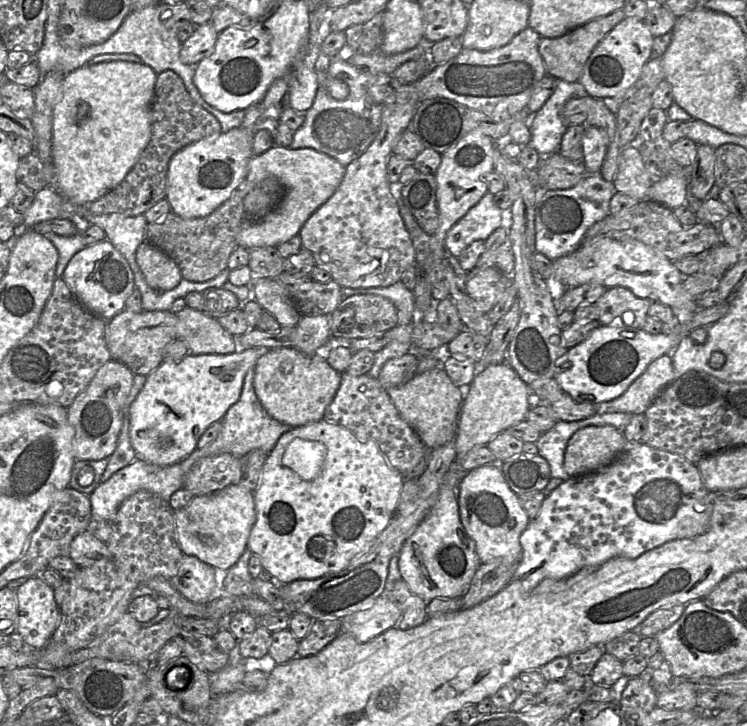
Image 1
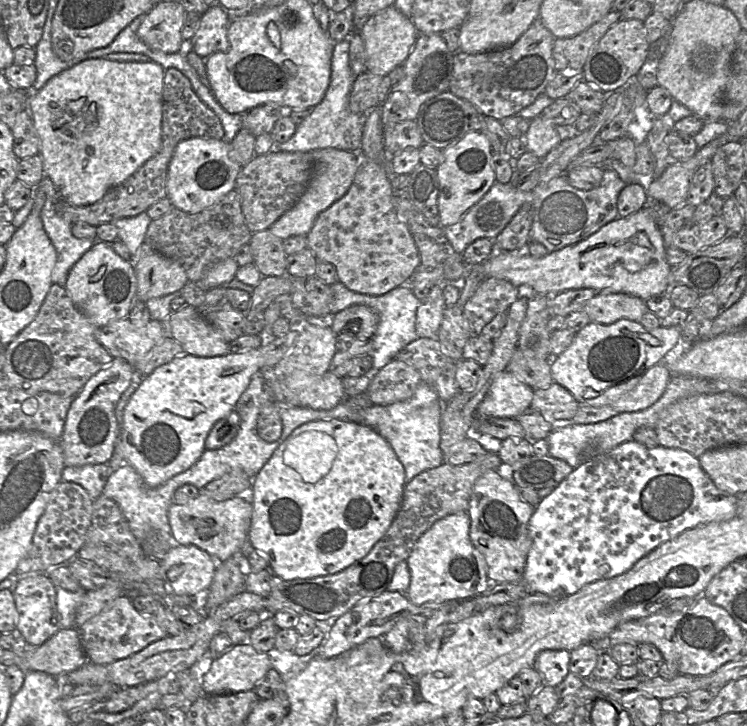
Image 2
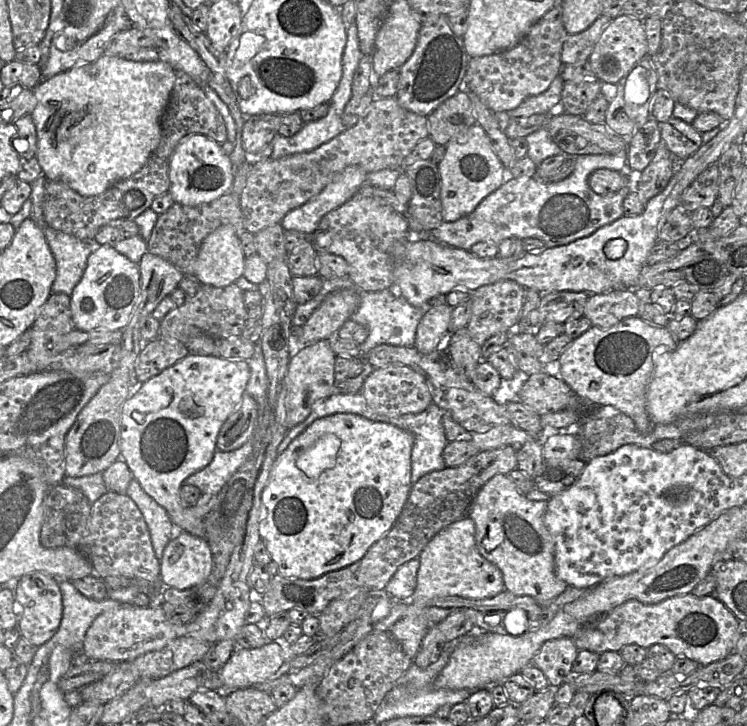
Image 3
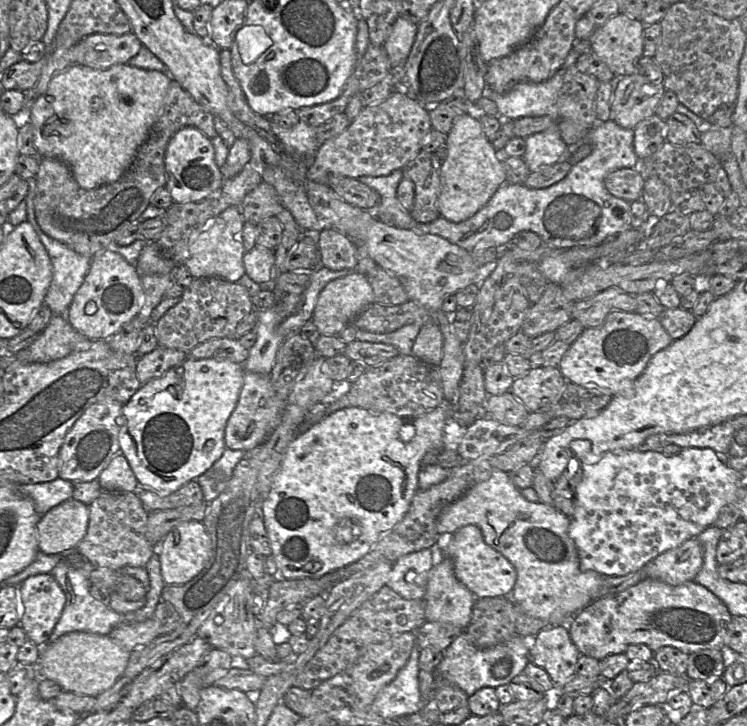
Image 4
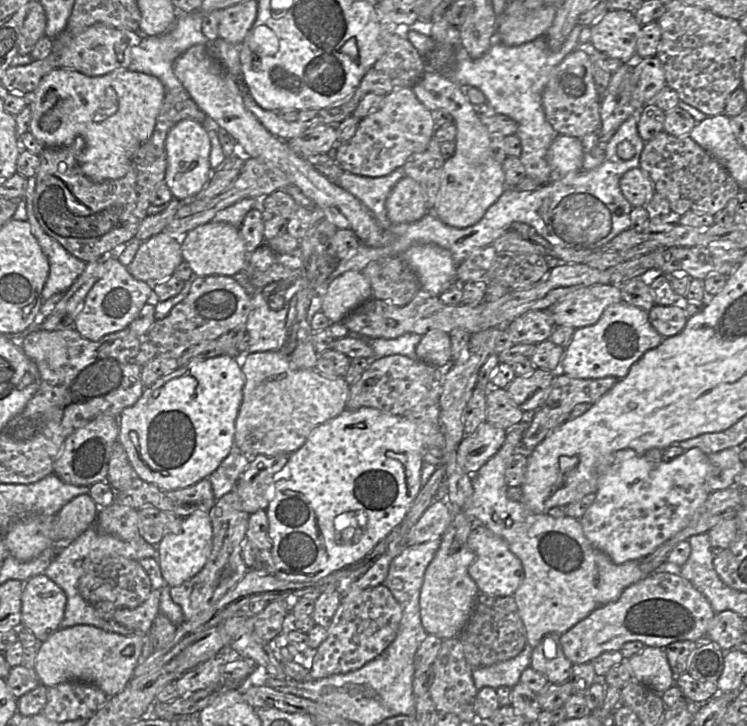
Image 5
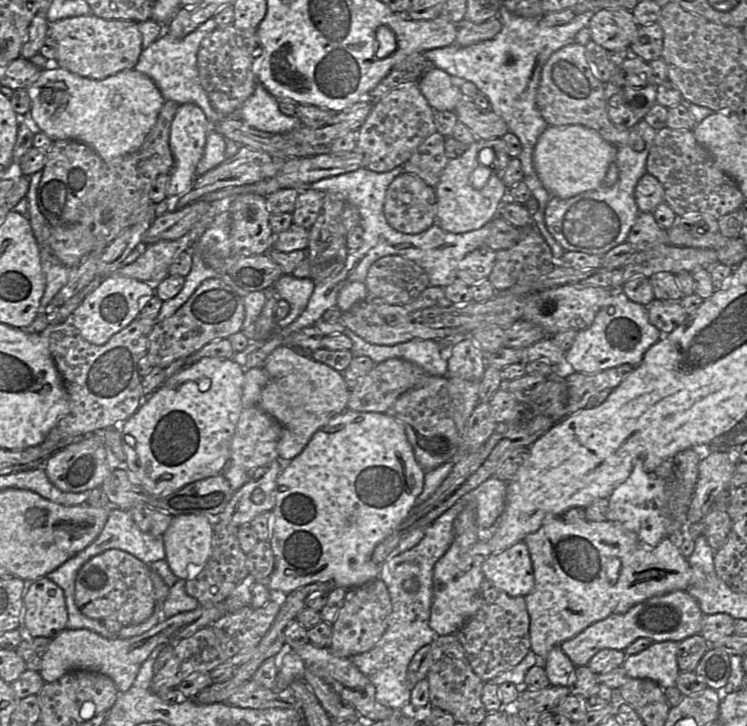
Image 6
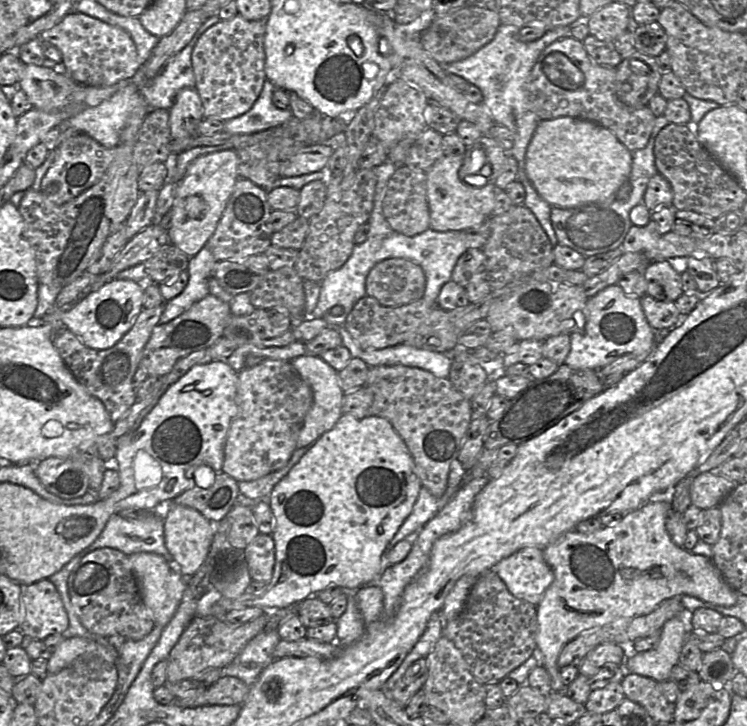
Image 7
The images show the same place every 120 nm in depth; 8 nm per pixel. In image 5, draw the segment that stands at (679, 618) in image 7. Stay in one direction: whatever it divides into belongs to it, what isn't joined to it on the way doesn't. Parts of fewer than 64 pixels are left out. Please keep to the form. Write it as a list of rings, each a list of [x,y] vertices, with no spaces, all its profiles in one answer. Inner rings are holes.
[[[645,647],[627,660],[634,680],[646,685],[658,694],[664,693],[676,683],[665,648]]]

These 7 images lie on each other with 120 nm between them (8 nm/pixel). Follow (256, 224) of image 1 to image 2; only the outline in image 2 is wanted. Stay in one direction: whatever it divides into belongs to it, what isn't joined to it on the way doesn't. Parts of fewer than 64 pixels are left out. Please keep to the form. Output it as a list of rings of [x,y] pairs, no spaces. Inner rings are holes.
[[[324,148],[312,151],[312,154],[314,167],[307,189],[298,202],[269,228],[273,235],[282,240],[291,236],[306,236],[318,215],[347,193],[360,166],[360,152]]]

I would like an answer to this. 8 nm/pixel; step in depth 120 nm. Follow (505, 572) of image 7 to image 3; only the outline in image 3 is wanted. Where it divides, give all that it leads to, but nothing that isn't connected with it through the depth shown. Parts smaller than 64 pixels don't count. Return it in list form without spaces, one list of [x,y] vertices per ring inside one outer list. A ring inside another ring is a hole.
[[[468,516],[451,523],[433,536],[417,558],[417,583],[412,596],[406,601],[408,609],[389,629],[390,635],[400,643],[411,659],[414,659],[427,629],[431,626],[425,618],[425,606],[429,600],[445,596],[481,600],[505,591],[501,570],[477,550],[475,525]]]

